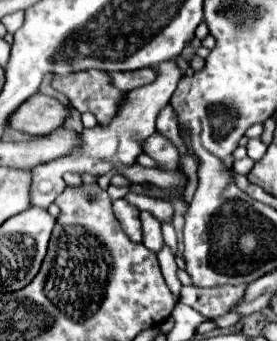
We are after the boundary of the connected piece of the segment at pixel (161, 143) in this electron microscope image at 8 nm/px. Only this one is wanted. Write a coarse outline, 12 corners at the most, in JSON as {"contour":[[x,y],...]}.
{"contour":[[154,132],[144,154],[162,170],[180,168],[180,154],[170,140]]}

